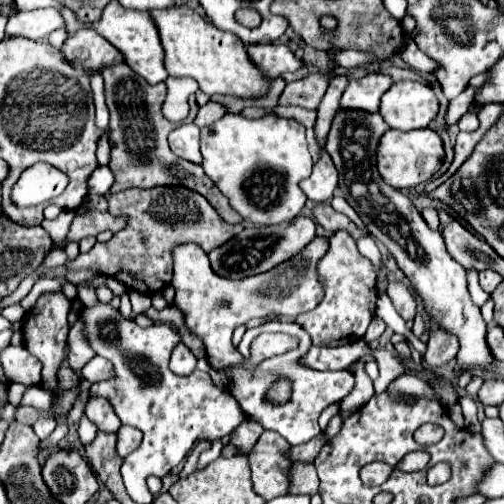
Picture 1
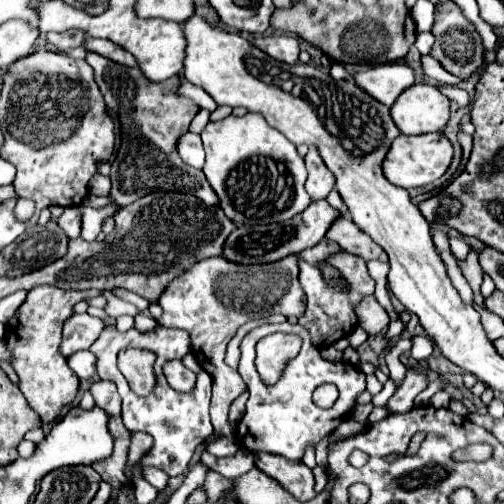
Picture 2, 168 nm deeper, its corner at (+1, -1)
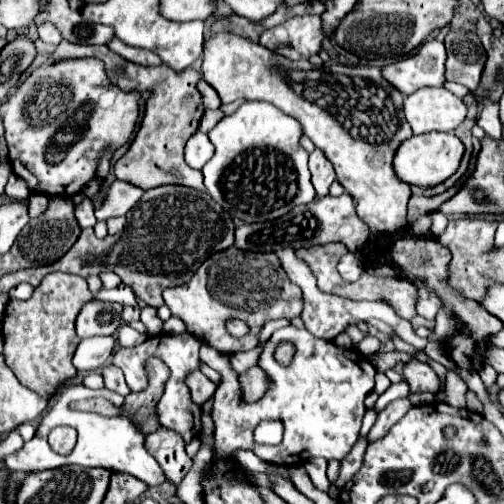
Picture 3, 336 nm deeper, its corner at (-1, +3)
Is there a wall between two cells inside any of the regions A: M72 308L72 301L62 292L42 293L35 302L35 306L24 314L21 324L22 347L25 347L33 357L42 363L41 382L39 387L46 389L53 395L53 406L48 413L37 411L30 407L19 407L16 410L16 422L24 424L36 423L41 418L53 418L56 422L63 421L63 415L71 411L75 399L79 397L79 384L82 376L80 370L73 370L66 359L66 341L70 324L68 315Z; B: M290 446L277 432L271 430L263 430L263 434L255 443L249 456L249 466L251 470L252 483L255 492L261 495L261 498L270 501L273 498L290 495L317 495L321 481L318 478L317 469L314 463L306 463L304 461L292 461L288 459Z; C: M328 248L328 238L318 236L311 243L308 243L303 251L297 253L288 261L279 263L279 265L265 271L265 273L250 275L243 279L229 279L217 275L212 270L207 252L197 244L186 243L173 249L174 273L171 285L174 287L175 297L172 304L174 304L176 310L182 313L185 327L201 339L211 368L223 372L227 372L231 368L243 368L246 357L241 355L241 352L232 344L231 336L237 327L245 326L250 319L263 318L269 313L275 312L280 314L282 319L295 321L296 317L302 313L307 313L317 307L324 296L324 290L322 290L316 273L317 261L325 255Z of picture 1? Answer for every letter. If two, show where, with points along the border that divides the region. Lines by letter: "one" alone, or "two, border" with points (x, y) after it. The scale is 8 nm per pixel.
A: two, border (65, 357), (57, 373), (59, 382), (65, 387), (71, 388), (76, 381), (74, 370)
B: two, border (292, 461), (288, 472), (288, 480), (290, 482), (288, 487), (289, 493)
C: one

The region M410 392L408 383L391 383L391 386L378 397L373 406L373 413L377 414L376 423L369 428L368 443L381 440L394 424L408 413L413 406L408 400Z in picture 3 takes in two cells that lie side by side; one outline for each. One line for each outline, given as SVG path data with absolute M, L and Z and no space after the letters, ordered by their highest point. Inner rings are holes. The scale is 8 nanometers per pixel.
M391 383L391 386L378 397L373 406L373 413L377 415L382 413L390 402L399 399L408 399L410 393L410 385L408 383Z
M408 399L390 402L386 409L377 415L376 423L369 428L367 434L368 443L376 442L376 440L381 440L383 436L386 436L389 430L394 427L394 424L398 423L398 420L403 418L412 406Z

